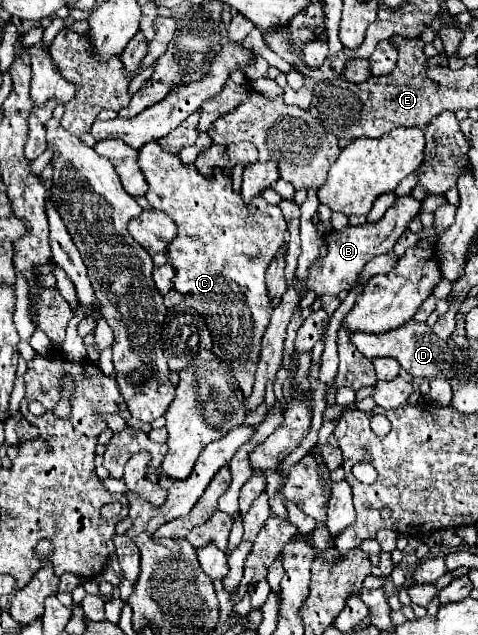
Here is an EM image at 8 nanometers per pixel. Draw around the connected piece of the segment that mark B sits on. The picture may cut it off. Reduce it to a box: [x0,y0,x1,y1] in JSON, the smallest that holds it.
[306,196,420,296]

